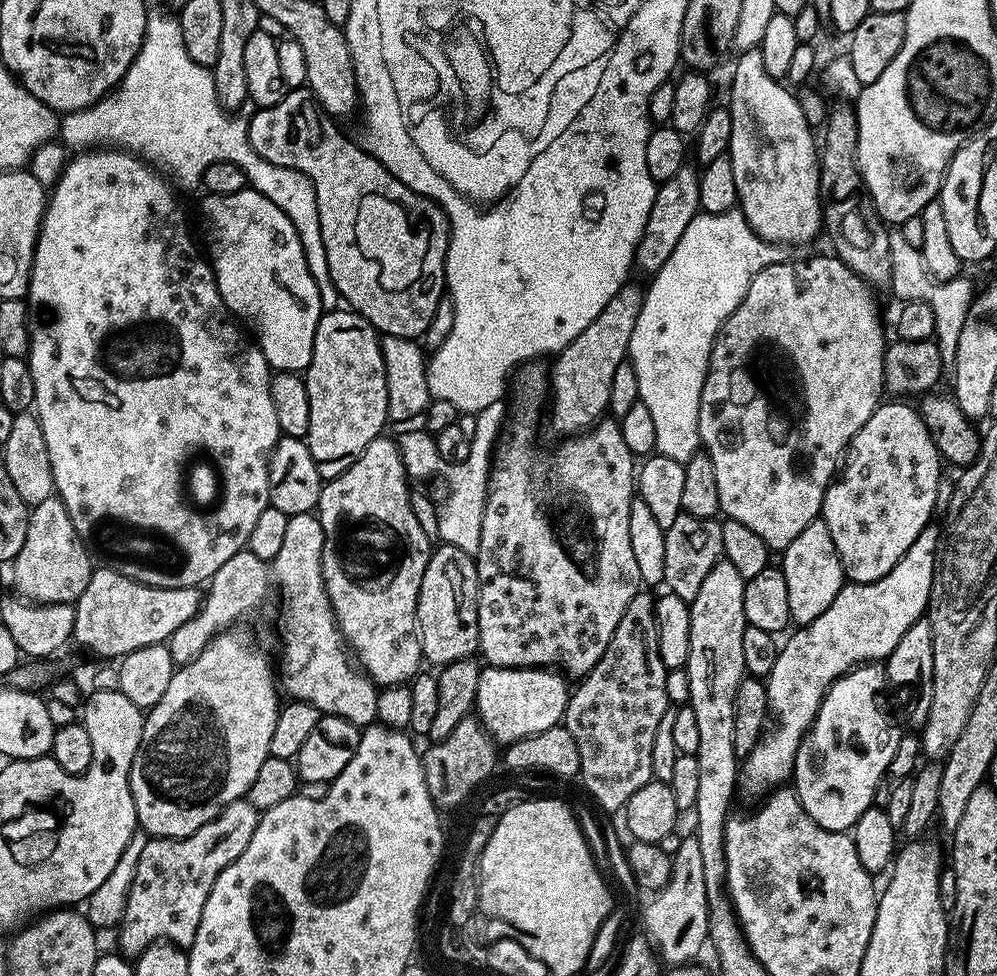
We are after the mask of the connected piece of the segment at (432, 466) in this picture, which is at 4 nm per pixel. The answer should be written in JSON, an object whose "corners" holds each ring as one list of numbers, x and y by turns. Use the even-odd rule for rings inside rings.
{"corners":[[484,414,477,419,476,432,472,436,472,454,457,464,444,461,442,454,438,454,435,439,427,431,404,432,398,436,404,470,413,481,424,482,420,480,444,476,444,488,448,493,438,504,438,537,443,543,462,550,470,557,475,557,482,542,482,514,488,497,488,474,492,467,494,441,502,432,499,418,492,415,496,414]]}

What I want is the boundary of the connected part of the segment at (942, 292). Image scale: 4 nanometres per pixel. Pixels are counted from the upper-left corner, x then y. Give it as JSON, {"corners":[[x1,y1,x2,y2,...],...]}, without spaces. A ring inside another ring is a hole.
{"corners":[[898,230,889,231,890,238,890,270,892,271,892,283,890,292,897,296,897,301,921,300,926,302,934,310,934,337,938,350,942,354,942,362,945,366,951,366,956,361,958,350,958,338,962,335,962,325,966,322,968,311,974,299,974,287,964,274,937,278,930,274,927,262,922,258,920,249,910,246,906,238]]}

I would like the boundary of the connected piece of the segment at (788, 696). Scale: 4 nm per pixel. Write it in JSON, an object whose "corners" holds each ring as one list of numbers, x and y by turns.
{"corners":[[939,527,924,528,890,574,869,584,845,583,838,598,814,622,797,627,796,633,779,645,774,670,766,677,768,706,777,720,776,729,765,731,754,750,743,757,738,768,738,784,743,791,745,788,750,795,759,797,773,786,791,781,796,751,828,687,850,668,883,661,902,642,902,634,910,630,913,622,927,613,941,536]]}

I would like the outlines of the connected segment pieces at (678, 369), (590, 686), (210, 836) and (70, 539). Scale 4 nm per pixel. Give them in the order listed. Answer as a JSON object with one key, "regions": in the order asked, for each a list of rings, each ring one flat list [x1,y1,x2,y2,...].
{"regions":[[[739,210,718,214,701,211,690,226,686,226,682,238,678,238,674,254,670,254,670,258,666,258,663,266,651,277,652,285,647,285,638,322,634,322,634,334,630,334,627,359,634,366,638,378,639,403,644,404,646,410,650,410,650,418,654,418,654,438,659,455,687,462,701,447,698,430,700,399,716,336,742,298,746,298,746,290,750,290,754,277,766,270,766,266,781,264,793,256,789,245,774,244,761,238]],[[641,590,634,598,630,598,630,606,626,606,622,622,618,622,618,630,614,630,614,638,610,638,610,646,606,646,602,658,598,658,588,675,577,683,580,685,571,689,562,721,562,727,574,737,578,746,579,779,584,780,597,802,612,812,621,811,636,790,654,779,654,742,662,714,670,711,670,701,666,694,666,678,670,669,662,662,662,654,658,650,656,602,653,593,647,591]],[[247,798,230,802,210,822,189,836,166,837,149,839,142,856,138,859,137,869,134,871,133,882,129,888,128,901,126,902,124,916,118,925,120,932,119,951,125,957,135,958,149,945,157,942,171,942,177,946,190,946,194,942,194,934,198,934,198,922,202,914,202,906,206,906,206,898,218,878,218,874,250,842,256,829,258,813,256,807]],[[54,494,29,511,26,542,22,542,22,550,10,564,15,591,40,604,72,604,82,590,86,590,86,582,90,582,94,571,91,558,88,545,78,530,74,530,74,522,70,522,66,514,66,506]]]}

